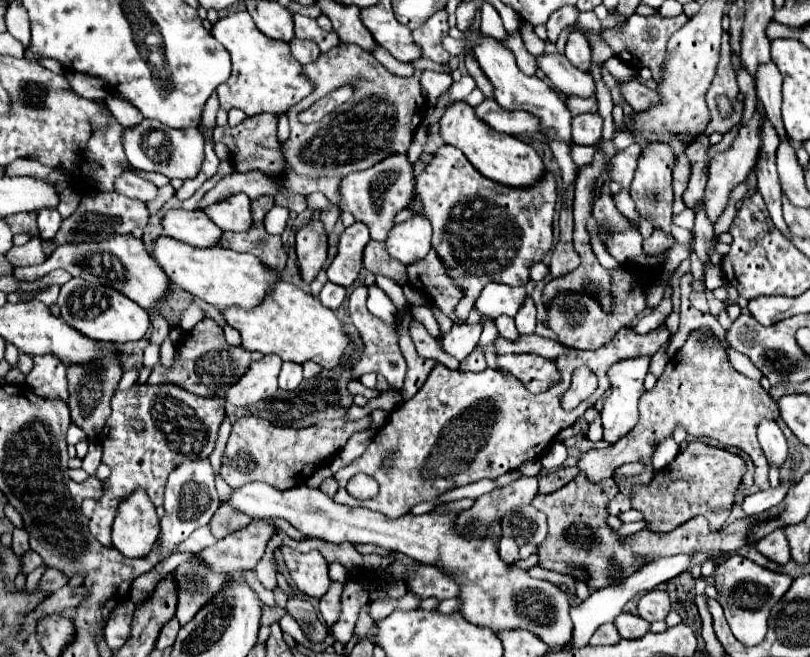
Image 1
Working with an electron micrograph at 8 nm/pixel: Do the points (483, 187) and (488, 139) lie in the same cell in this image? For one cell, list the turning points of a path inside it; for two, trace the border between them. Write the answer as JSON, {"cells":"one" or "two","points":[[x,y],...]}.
{"cells":"two","points":[[445,144],[459,148],[472,163],[472,166],[486,176],[486,178],[508,186],[524,187],[534,185],[535,181],[543,176],[545,169]]}

